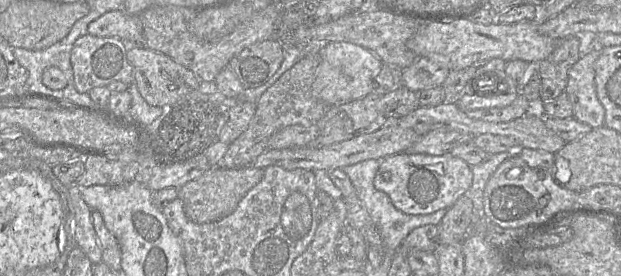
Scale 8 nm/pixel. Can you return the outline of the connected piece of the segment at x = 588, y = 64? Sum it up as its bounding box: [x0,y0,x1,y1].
[565,43,605,128]

